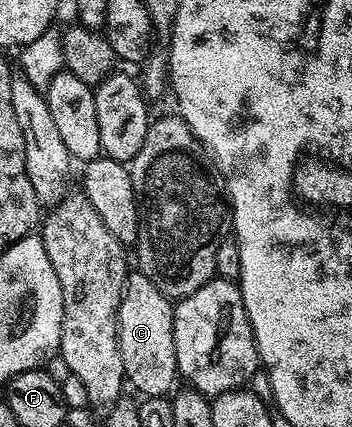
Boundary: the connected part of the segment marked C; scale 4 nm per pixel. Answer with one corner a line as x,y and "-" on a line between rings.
139,270
130,271
126,275
125,287
121,290
121,304
117,307
117,345
123,358
128,387
142,392
142,397
168,397
174,391
173,383
178,383
173,333
174,307
174,301
163,295
155,282
151,282
151,278

